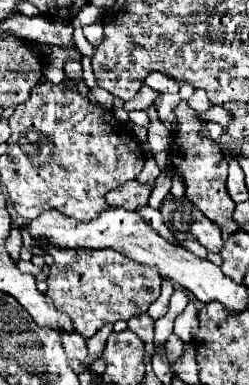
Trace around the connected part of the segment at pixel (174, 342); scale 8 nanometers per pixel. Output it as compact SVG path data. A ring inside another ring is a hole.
M171 335L171 337L167 339L167 343L165 343L165 353L167 353L169 363L173 363L173 361L175 361L175 359L179 359L179 357L181 357L181 353L183 353L183 341L181 341L179 337Z

